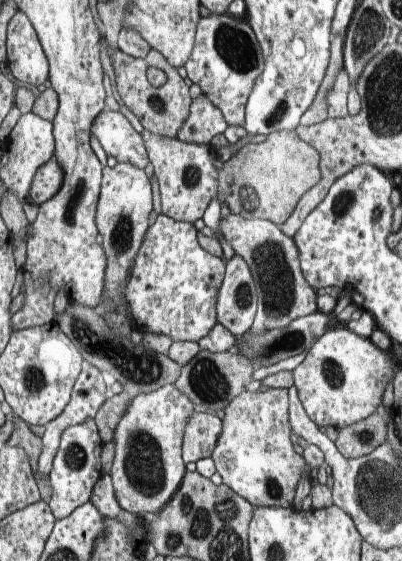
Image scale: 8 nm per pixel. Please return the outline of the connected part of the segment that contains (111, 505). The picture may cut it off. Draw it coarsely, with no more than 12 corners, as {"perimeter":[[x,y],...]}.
{"perimeter":[[109,474],[93,488],[89,502],[104,517],[134,524],[137,516],[118,504]]}

